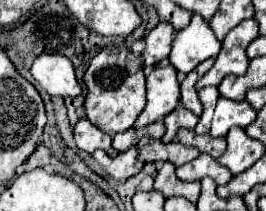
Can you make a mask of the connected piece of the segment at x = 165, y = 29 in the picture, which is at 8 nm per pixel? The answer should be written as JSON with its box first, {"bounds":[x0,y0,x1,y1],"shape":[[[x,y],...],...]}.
{"bounds":[142,21,174,65],"shape":[[[160,21],[148,35],[146,35],[146,49],[142,53],[144,65],[156,65],[170,55],[170,45],[174,37],[174,27],[170,23]]]}

